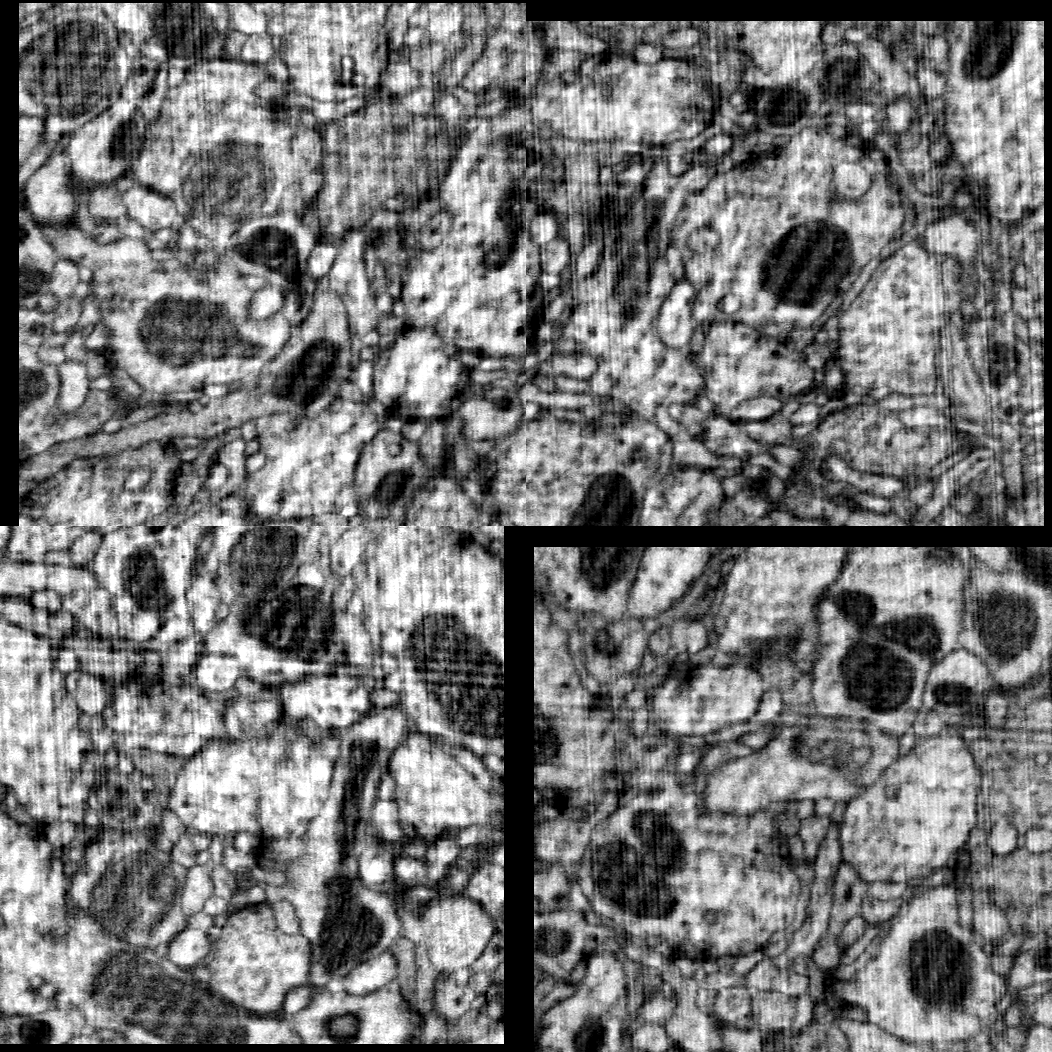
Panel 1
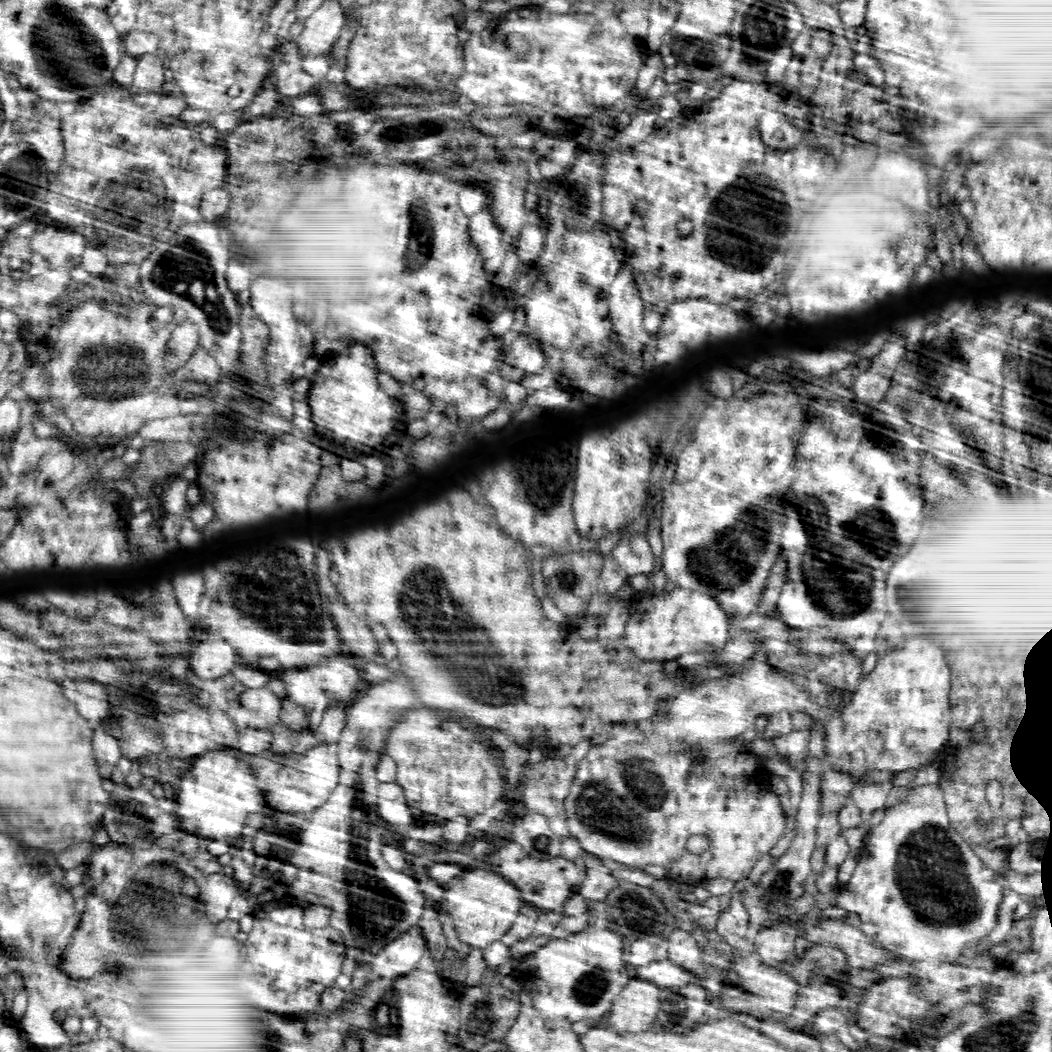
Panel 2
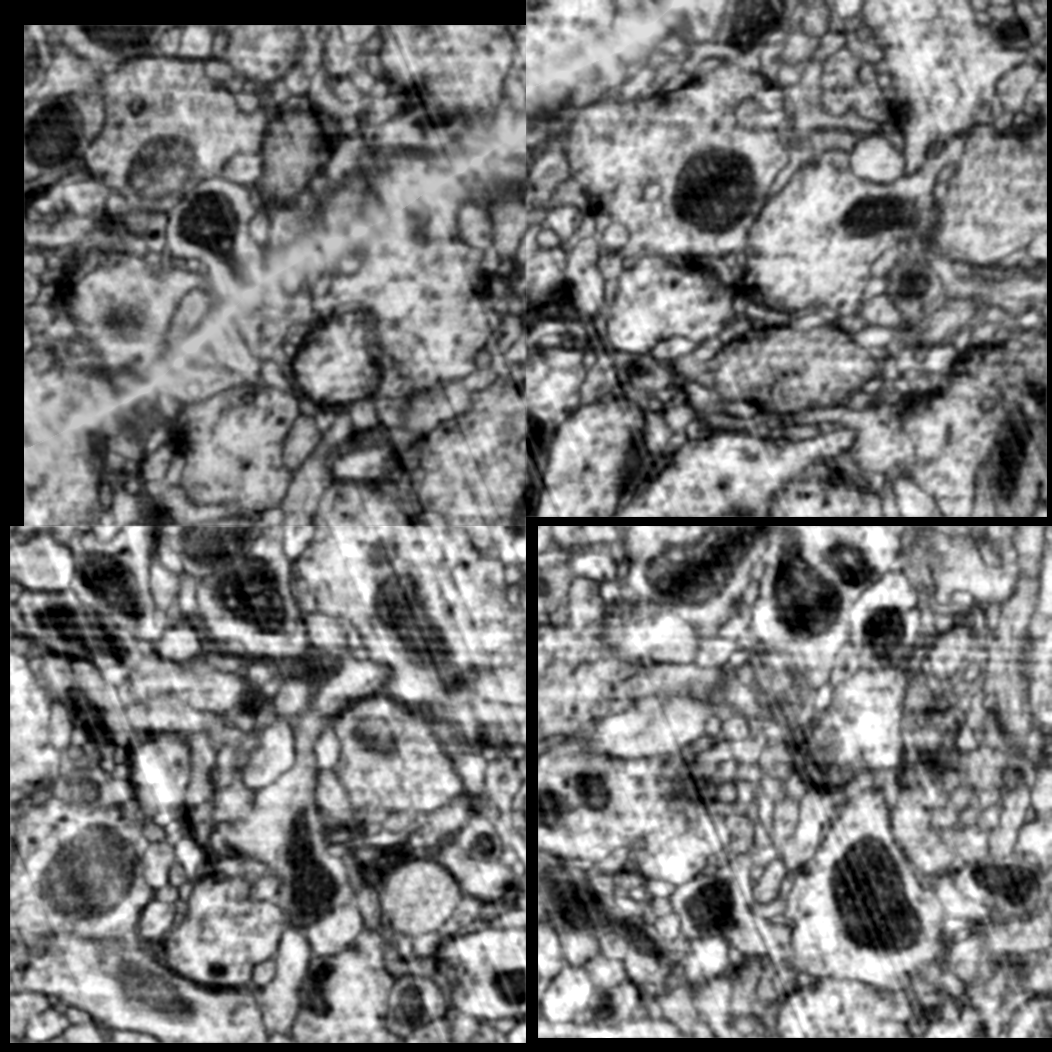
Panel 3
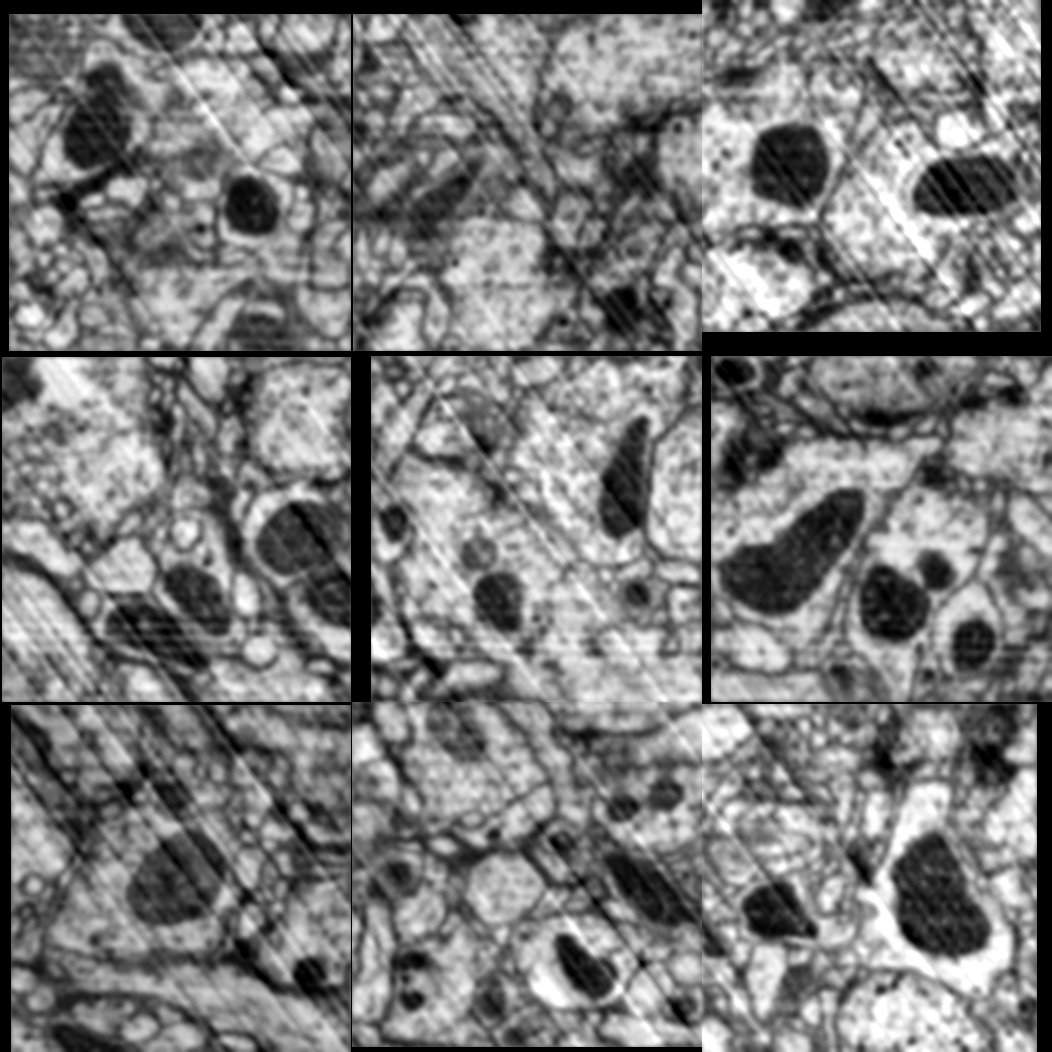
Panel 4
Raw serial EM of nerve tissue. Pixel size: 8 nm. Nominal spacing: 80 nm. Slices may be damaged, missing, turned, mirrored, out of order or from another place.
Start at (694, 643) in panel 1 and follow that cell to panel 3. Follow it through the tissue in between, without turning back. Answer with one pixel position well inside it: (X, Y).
(602, 568)

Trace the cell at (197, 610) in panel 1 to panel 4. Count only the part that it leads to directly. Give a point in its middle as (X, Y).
(245, 595)

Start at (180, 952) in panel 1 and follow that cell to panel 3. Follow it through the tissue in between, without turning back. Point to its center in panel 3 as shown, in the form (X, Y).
(157, 917)

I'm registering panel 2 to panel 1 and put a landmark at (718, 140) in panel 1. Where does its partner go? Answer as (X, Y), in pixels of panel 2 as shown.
(643, 96)

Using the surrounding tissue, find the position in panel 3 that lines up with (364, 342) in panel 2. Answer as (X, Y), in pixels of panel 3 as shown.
(353, 310)

